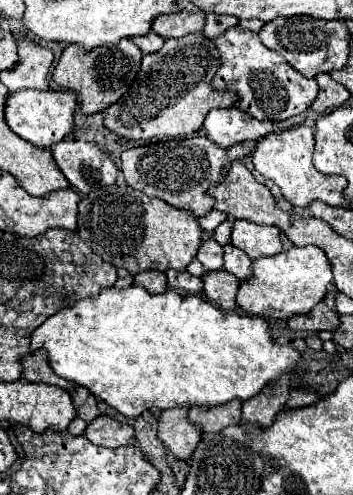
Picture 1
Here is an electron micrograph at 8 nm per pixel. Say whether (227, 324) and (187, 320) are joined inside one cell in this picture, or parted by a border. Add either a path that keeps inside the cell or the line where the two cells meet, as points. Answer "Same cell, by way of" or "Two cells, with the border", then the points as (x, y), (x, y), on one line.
Same cell, by way of (207, 326)

